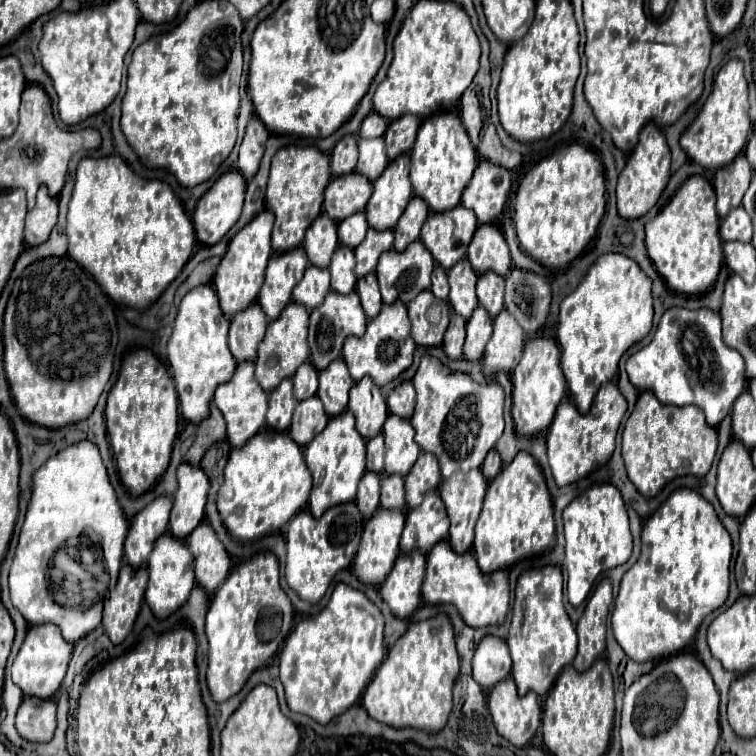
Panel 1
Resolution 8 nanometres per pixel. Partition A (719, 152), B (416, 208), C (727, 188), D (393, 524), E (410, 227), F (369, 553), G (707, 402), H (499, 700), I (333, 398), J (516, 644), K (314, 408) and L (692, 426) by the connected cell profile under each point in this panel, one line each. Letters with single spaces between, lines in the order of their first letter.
A
B E
C
D F
G
H
I
J
K
L

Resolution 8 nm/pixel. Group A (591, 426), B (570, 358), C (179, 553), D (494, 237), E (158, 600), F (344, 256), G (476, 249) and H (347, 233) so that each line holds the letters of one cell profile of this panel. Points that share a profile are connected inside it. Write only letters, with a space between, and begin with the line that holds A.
A
B
C E
D G
F
H

